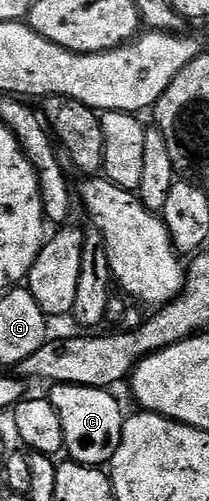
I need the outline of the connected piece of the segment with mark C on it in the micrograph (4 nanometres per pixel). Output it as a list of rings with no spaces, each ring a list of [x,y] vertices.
[[[53,385],[50,390],[50,393],[47,393],[47,400],[55,407],[55,411],[59,411],[59,423],[63,423],[64,452],[68,460],[78,461],[80,465],[108,466],[113,460],[115,451],[119,451],[126,419],[126,414],[121,413],[120,403],[112,397],[114,394],[108,389],[96,389],[82,385]]]

